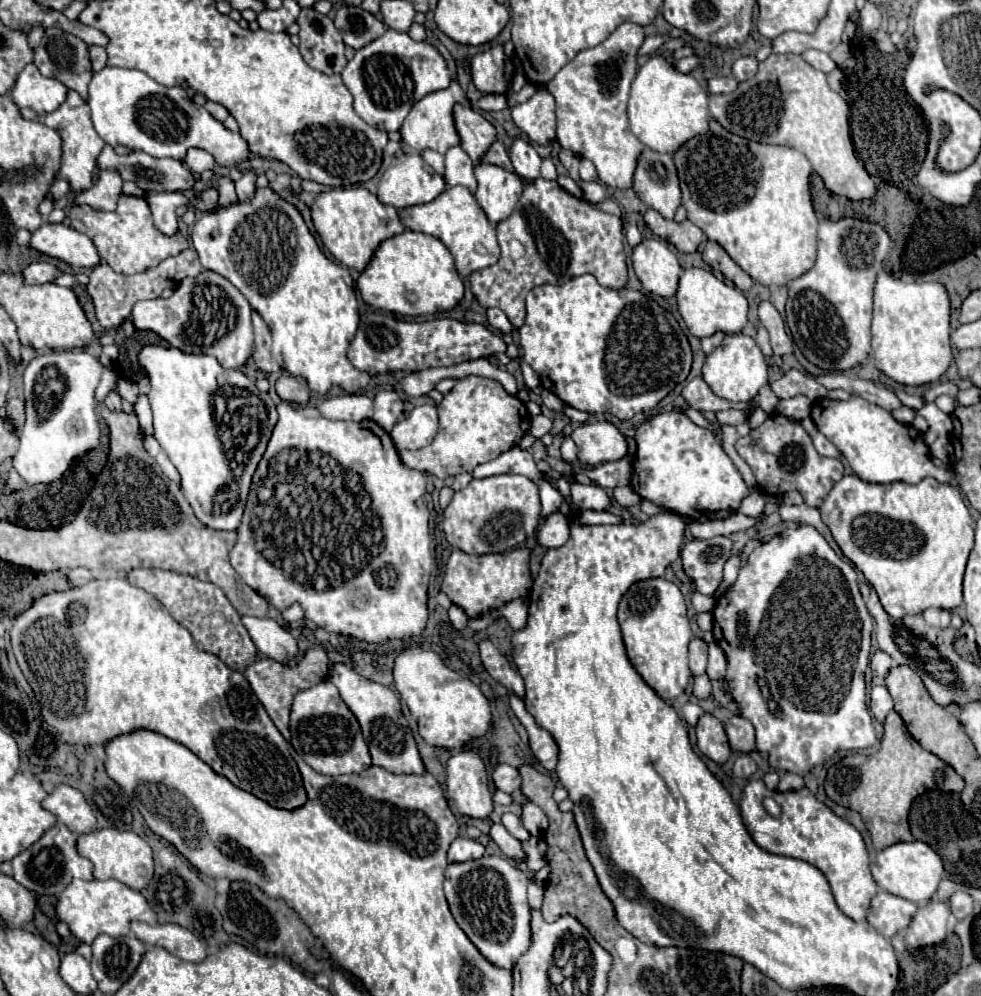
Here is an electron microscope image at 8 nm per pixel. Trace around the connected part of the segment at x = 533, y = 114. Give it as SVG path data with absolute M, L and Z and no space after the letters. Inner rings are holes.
M536 85L536 93L528 101L512 107L512 119L530 141L548 145L556 137L554 107L556 101L546 85Z

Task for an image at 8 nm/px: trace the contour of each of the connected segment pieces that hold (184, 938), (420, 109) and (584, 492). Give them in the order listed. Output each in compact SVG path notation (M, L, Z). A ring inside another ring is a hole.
M136 921L136 923L132 923L130 929L144 945L148 945L148 947L160 945L184 961L200 963L208 955L206 945L196 935L192 935L186 927L180 927L174 923L148 925L148 923Z
M452 79L450 87L446 89L440 89L440 91L434 91L434 93L428 93L424 99L420 99L412 111L408 113L400 133L402 133L402 141L406 145L410 145L412 149L416 151L424 151L424 149L434 149L434 151L448 151L448 147L454 147L460 143L460 137L456 135L456 127L454 127L454 119L452 119L452 105L454 103L462 103L462 105L468 105L468 99L464 95L464 91L460 89L458 81Z
M572 485L572 501L578 509L594 509L594 511L606 511L612 505L612 499L600 485Z

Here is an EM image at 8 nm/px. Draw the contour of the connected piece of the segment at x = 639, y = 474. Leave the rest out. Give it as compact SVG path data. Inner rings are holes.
M658 413L652 419L644 421L636 429L636 443L638 451L634 457L634 477L630 485L642 499L662 505L674 513L684 513L694 521L708 521L726 519L730 513L738 509L740 501L750 493L716 435L710 429L692 423L684 413Z

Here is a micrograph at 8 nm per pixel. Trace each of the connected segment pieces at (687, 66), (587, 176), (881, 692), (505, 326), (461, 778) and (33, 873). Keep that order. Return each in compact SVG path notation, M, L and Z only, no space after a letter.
M698 55L684 57L684 59L678 59L678 61L676 61L676 67L678 67L680 71L684 71L684 73L694 71L698 65L702 65L702 57L698 57Z
M582 159L582 161L580 161L580 177L582 177L584 181L596 181L596 179L598 179L594 165L592 165L588 159Z
M874 685L870 693L870 711L878 721L884 721L888 711L892 709L892 695L886 685Z
M488 309L488 323L494 327L494 329L500 329L502 333L510 333L512 331L512 325L506 317L506 313L502 309Z
M476 747L454 753L446 765L448 797L462 815L484 819L492 811L488 773Z
M60 821L50 831L46 831L30 849L16 855L12 859L12 867L14 867L14 879L26 889L34 891L36 895L60 895L76 877L84 881L94 879L92 875L94 865L78 853L76 835Z

